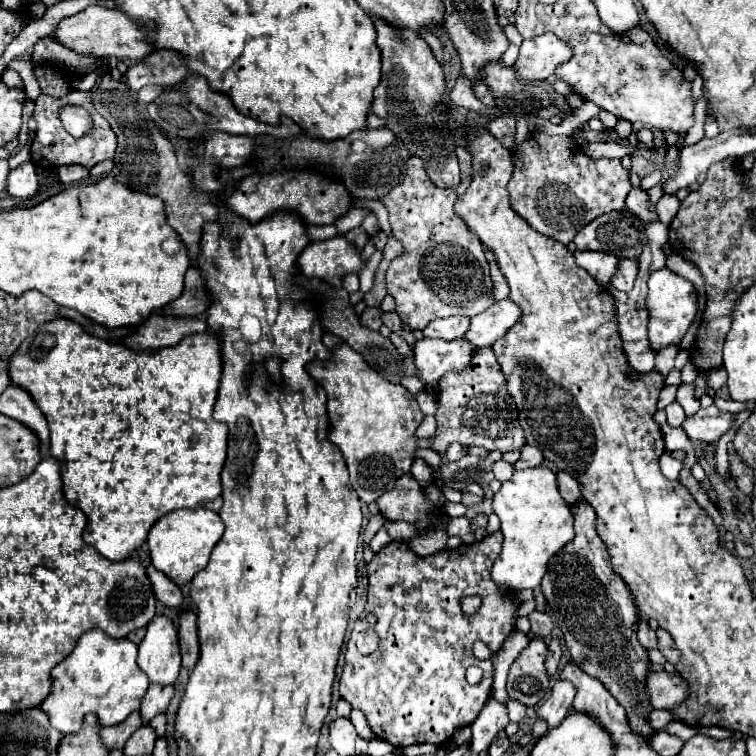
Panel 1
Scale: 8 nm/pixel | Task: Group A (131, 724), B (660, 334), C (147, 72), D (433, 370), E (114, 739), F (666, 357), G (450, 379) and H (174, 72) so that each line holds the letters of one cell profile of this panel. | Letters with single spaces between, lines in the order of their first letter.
A E
B
C H
D
F
G

